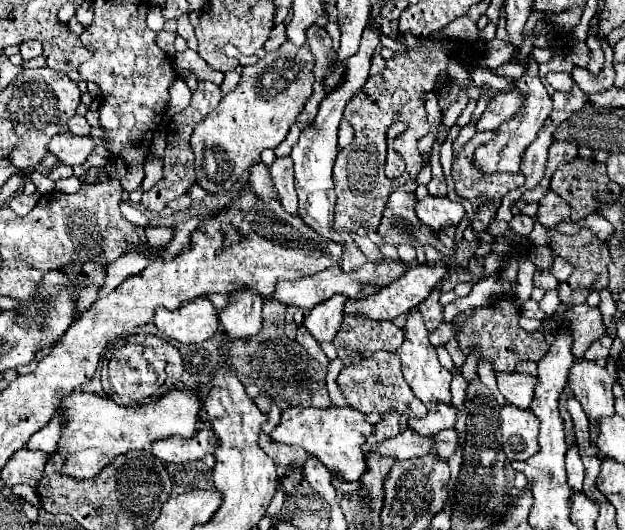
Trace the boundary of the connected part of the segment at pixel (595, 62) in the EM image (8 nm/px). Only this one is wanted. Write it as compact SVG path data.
M589 36L587 38L587 46L591 50L591 60L587 64L587 70L589 70L591 76L597 76L601 72L601 68L603 68L603 50L601 50L601 44L597 42L597 38Z

